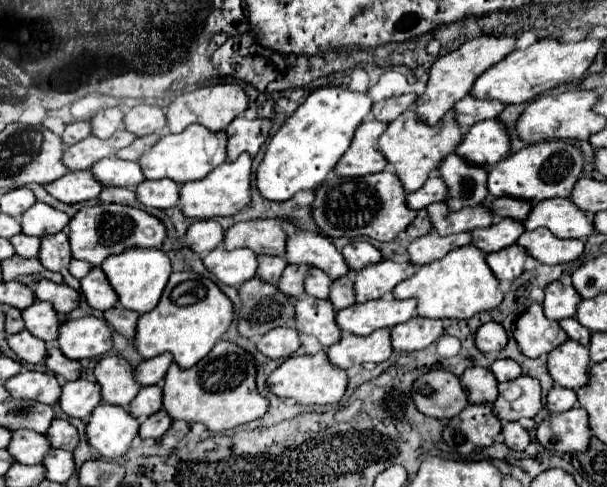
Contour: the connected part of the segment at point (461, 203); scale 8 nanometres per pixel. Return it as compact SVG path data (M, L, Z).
M454 153L440 161L438 173L448 187L444 203L450 211L460 211L462 207L476 207L488 195L486 169L472 167Z

